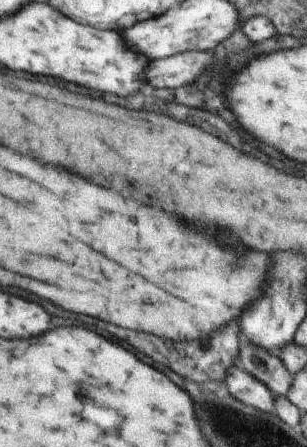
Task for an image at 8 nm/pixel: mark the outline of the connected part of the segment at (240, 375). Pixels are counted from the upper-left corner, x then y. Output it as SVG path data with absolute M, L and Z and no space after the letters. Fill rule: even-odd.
M239 364L231 365L224 376L229 392L249 406L254 406L263 412L275 413L275 395L270 388L249 374Z

